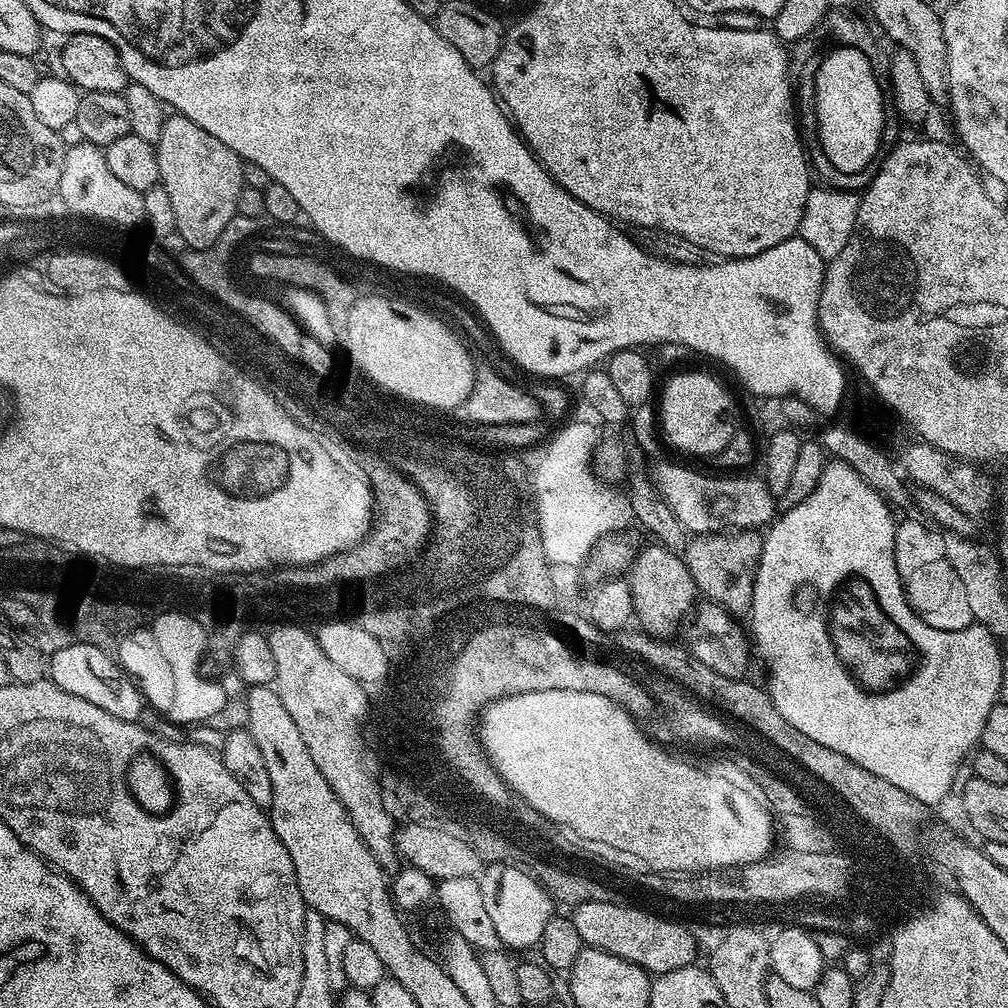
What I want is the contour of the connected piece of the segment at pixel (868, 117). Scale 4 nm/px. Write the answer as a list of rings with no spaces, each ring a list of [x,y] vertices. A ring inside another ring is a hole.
[[[836,46],[832,53],[823,61],[819,61],[816,70],[816,130],[820,133],[820,145],[824,147],[826,158],[830,158],[830,162],[843,172],[862,172],[869,167],[868,163],[872,159],[875,161],[881,155],[882,147],[880,148],[880,139],[884,136],[884,100],[886,104],[886,92],[882,89],[881,81],[876,79],[876,71],[873,70],[872,64],[866,58],[866,54],[862,54],[862,50],[857,48],[845,48],[843,46]]]

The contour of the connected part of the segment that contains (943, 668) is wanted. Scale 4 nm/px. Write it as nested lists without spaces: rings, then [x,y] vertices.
[[[841,462],[828,463],[822,470],[822,478],[818,478],[818,486],[814,486],[814,494],[798,502],[798,506],[777,515],[774,523],[767,529],[760,565],[756,571],[754,598],[750,609],[750,636],[759,659],[761,656],[768,667],[766,688],[774,706],[778,706],[778,714],[782,714],[782,718],[786,718],[786,722],[790,722],[794,730],[802,730],[806,738],[814,738],[814,742],[822,742],[822,746],[830,746],[830,750],[846,754],[846,758],[858,762],[858,766],[866,766],[870,774],[878,774],[878,778],[894,782],[898,790],[906,790],[906,794],[910,794],[918,802],[936,806],[953,789],[951,786],[956,778],[956,767],[963,760],[965,763],[966,757],[977,747],[982,726],[986,726],[986,714],[990,714],[990,710],[1001,699],[1004,656],[996,645],[999,644],[997,637],[992,635],[990,629],[975,622],[968,622],[965,628],[935,628],[922,622],[922,618],[908,605],[904,598],[904,589],[900,587],[900,575],[894,558],[898,524],[897,521],[892,521],[892,514],[893,509],[887,500],[878,490],[868,485],[857,470]]]

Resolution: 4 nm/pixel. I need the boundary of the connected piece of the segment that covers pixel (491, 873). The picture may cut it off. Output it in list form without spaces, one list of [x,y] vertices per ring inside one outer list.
[[[512,862],[489,864],[479,873],[482,906],[490,916],[505,949],[535,949],[542,938],[542,930],[546,930],[546,922],[553,919],[554,901],[531,871],[523,872],[513,864]]]

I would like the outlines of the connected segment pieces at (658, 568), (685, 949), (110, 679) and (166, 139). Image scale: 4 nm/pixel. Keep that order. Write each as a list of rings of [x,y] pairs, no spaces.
[[[655,542],[649,545],[649,548],[642,549],[640,553],[636,552],[630,564],[636,572],[636,589],[632,592],[635,619],[638,624],[640,620],[639,627],[651,636],[672,638],[679,628],[681,631],[686,617],[697,603],[696,583],[694,578],[690,578],[690,570],[685,566],[679,551],[664,548]]]
[[[586,901],[573,907],[570,912],[572,925],[578,930],[581,945],[606,950],[634,962],[649,974],[673,972],[689,967],[696,956],[698,937],[686,930],[676,927],[675,923],[652,919],[652,916],[636,912],[631,904],[614,902]]]
[[[77,642],[52,654],[50,679],[66,690],[66,694],[78,694],[78,698],[86,698],[86,702],[102,706],[102,710],[106,710],[106,714],[114,714],[114,718],[139,721],[140,712],[146,707],[146,701],[132,677],[109,653],[94,645]]]
[[[172,114],[165,119],[162,134],[156,143],[156,157],[160,171],[160,185],[166,190],[174,206],[176,219],[176,236],[184,239],[189,248],[209,248],[228,228],[228,223],[237,216],[238,194],[246,186],[244,182],[245,161],[241,160],[238,153],[230,150],[226,142],[218,142],[214,134],[202,130],[198,122],[190,122],[190,118],[179,114]]]

